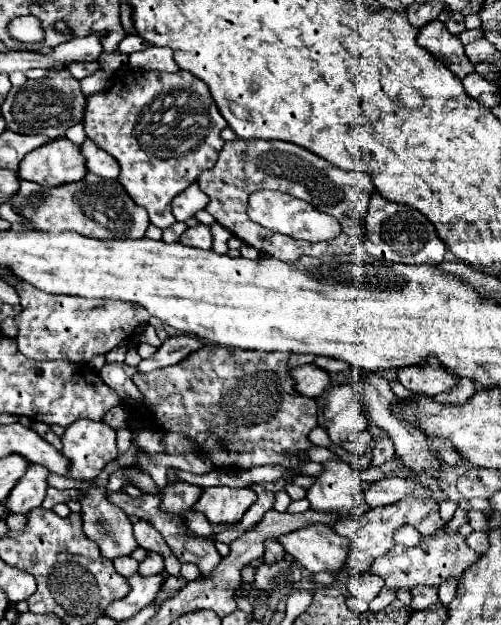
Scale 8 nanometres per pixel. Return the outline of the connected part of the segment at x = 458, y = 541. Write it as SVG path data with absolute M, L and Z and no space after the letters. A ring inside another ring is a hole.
M455 533L455 535L433 535L433 537L425 537L423 543L417 547L395 545L387 555L375 559L375 563L371 565L371 573L381 575L389 589L397 589L397 587L413 589L415 585L437 587L443 579L447 579L451 575L459 579L461 573L475 559L479 559L479 555L467 547L465 539L459 533Z

